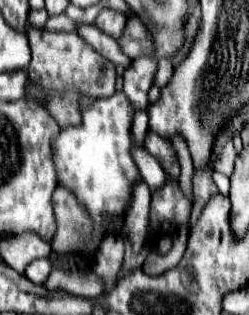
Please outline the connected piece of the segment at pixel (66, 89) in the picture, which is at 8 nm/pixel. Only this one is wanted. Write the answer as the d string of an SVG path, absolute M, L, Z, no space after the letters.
M27 27L29 45L33 51L33 61L27 69L29 77L43 85L49 91L59 91L61 95L53 97L49 101L49 113L55 117L55 121L61 127L79 125L79 97L81 95L93 95L93 97L111 97L115 89L115 65L111 61L105 61L101 57L99 65L99 53L79 37L77 31L63 33L63 31L45 31L37 27Z

